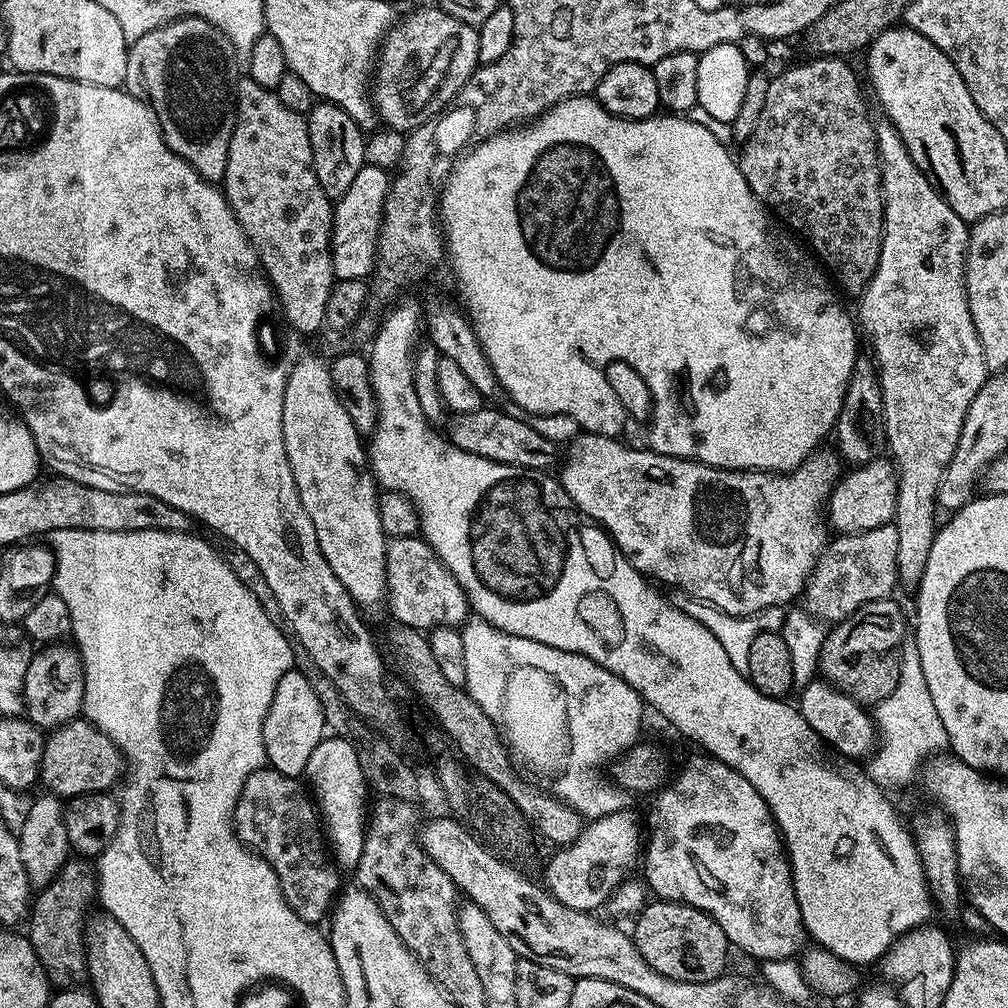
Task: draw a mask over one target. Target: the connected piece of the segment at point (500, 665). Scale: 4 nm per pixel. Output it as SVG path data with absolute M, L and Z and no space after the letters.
M475 614L469 615L459 633L466 657L464 687L470 698L490 714L506 737L511 755L524 763L523 771L553 800L568 804L581 817L608 816L627 809L629 793L609 779L606 769L641 739L640 719L646 713L646 705L639 694L590 658L506 634Z

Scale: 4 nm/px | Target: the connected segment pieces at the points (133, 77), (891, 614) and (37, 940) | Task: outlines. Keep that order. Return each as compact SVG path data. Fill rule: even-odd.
M185 16L182 20L163 24L158 30L150 30L150 34L142 34L128 50L123 87L132 96L146 97L170 150L174 150L174 154L178 154L201 178L215 185L219 185L226 174L226 158L236 121L236 64L238 57L226 34L197 16Z
M895 599L875 600L866 602L866 606L859 608L844 620L835 625L836 628L824 637L824 645L820 650L818 672L832 687L840 689L852 700L857 700L865 706L875 706L898 686L898 670L900 669L900 646L904 643L906 629L904 629L904 612L895 604Z
M68 862L53 881L39 889L40 896L31 901L27 917L26 935L38 962L44 967L49 985L56 990L67 990L85 983L88 974L88 959L84 956L84 907L93 903L97 895L96 877L87 863Z

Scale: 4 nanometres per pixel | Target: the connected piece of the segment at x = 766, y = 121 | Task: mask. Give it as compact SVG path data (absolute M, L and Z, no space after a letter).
M812 58L809 64L793 63L788 66L793 68L786 69L781 76L773 75L770 79L770 90L766 90L766 106L762 106L762 114L758 114L758 126L754 126L754 134L750 134L750 138L743 141L741 148L744 149L738 152L738 163L750 190L760 199L765 209L773 213L776 211L797 232L795 235L801 241L808 240L807 247L815 253L819 263L827 269L838 288L840 283L839 291L849 292L852 298L856 298L868 287L870 278L878 266L884 233L884 199L880 189L880 155L876 149L876 125L873 117L868 117L868 108L864 105L860 84L856 81L856 72L848 63L849 61L844 58Z

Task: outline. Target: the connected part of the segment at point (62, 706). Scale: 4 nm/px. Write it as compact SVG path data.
M52 642L41 650L33 651L30 670L26 670L26 686L24 687L24 706L27 719L41 730L55 730L68 724L81 715L84 706L84 664L80 660L79 651L67 646L64 642Z

